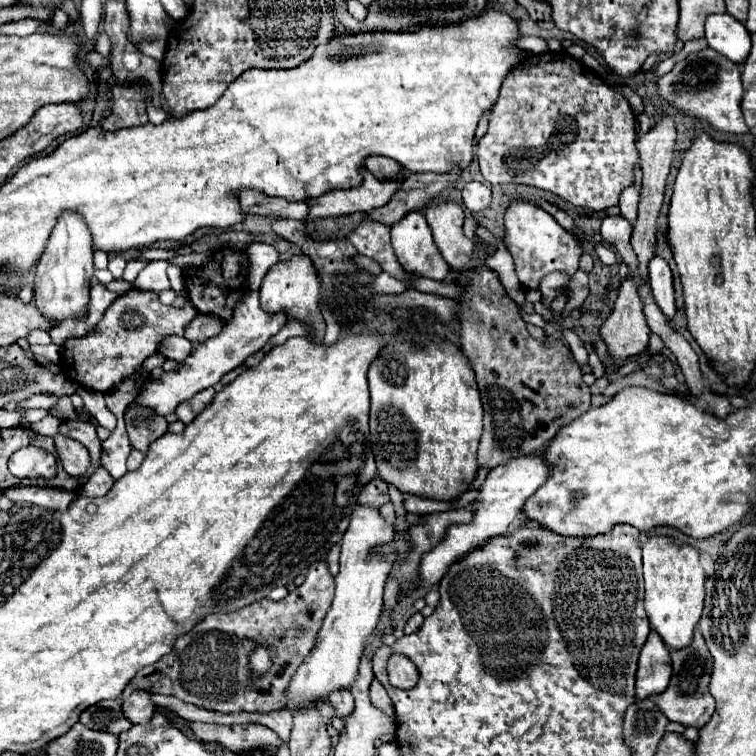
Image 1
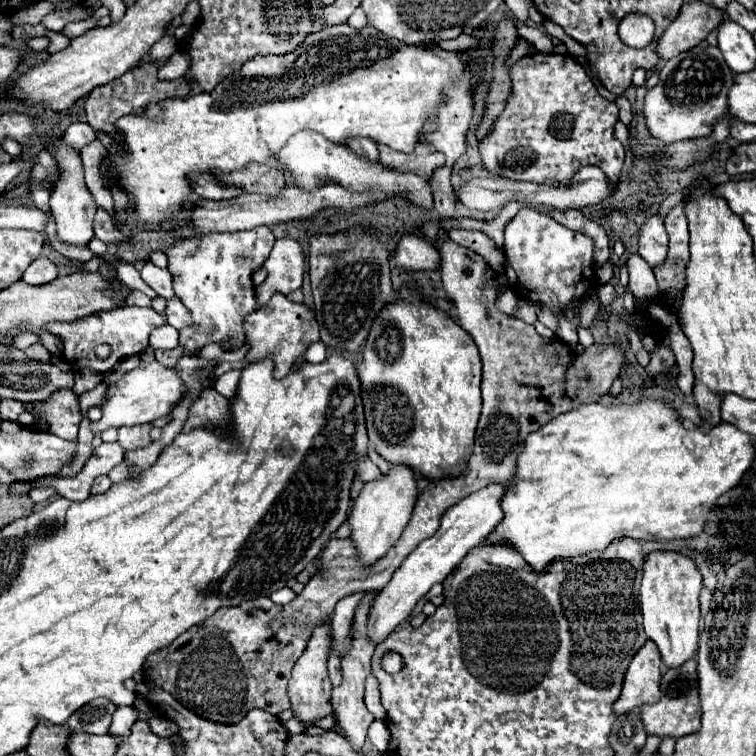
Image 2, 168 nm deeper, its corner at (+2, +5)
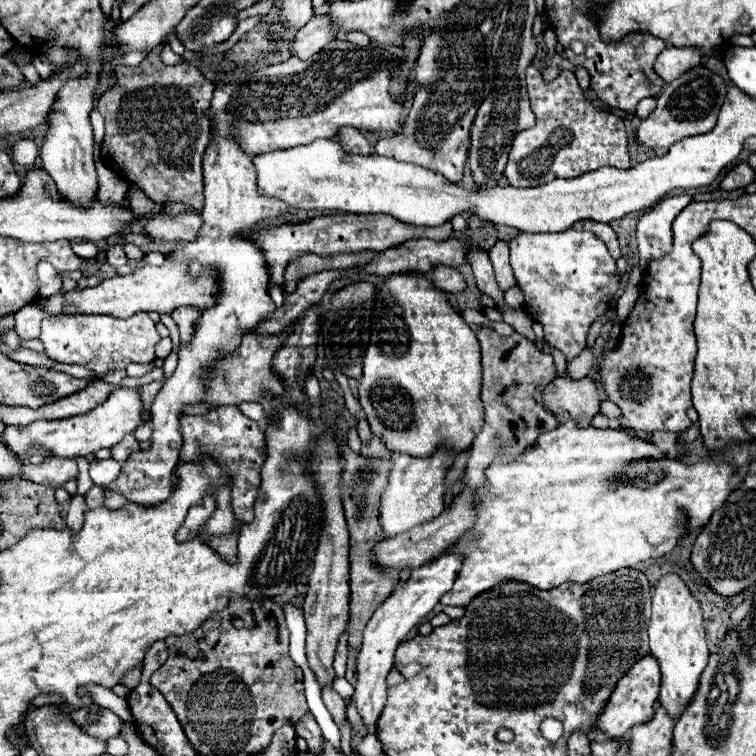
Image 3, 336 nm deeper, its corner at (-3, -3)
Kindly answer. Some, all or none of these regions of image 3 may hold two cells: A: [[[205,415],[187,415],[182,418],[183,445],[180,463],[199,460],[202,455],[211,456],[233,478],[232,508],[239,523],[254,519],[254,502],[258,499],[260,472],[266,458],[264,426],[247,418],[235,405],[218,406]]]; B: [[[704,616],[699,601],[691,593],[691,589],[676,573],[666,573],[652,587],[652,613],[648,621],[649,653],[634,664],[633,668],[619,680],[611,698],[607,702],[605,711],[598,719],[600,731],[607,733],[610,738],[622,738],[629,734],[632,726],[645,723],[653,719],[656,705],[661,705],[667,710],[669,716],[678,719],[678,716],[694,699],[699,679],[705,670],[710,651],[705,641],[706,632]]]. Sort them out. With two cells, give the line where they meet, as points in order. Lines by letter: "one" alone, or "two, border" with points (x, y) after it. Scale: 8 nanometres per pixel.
A: one
B: two, border (649, 653), (656, 659), (659, 667), (658, 702)

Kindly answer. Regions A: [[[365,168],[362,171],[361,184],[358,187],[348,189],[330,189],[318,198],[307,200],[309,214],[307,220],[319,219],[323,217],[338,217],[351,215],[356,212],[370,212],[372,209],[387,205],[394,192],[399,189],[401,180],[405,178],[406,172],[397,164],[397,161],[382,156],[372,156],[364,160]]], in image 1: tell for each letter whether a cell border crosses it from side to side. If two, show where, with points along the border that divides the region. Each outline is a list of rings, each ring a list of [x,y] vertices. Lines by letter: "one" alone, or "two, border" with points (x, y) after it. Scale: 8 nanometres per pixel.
A: two, border (364, 168), (381, 179), (400, 180)

